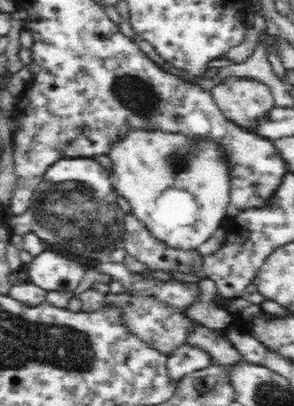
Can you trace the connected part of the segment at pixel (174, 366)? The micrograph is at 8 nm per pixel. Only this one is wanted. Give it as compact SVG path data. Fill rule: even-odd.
M184 344L184 346L176 348L176 352L168 357L167 367L172 377L182 379L186 374L202 370L212 363L214 362L210 351L206 351L198 345Z

